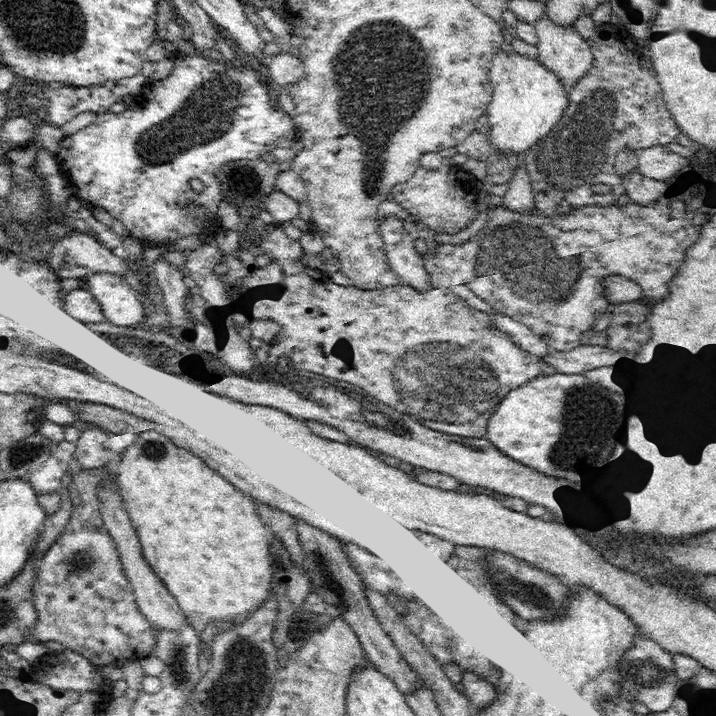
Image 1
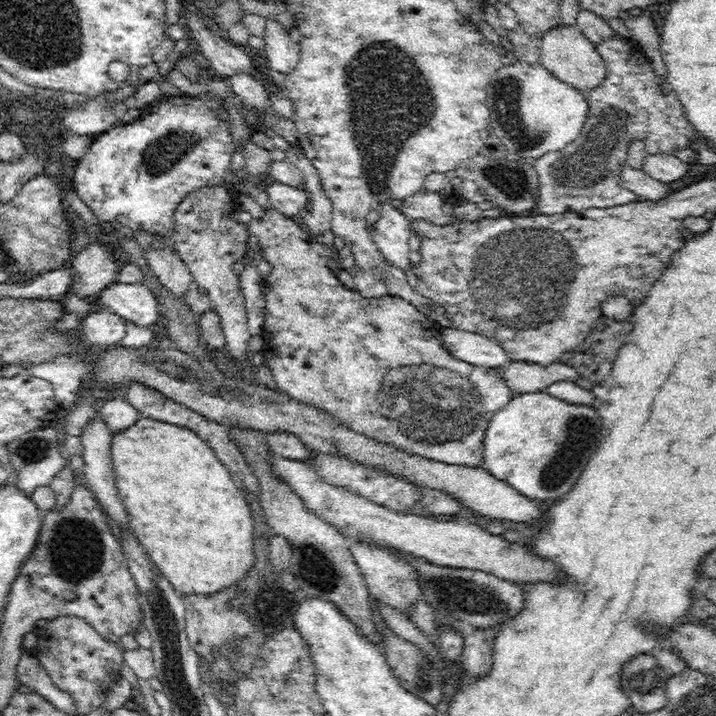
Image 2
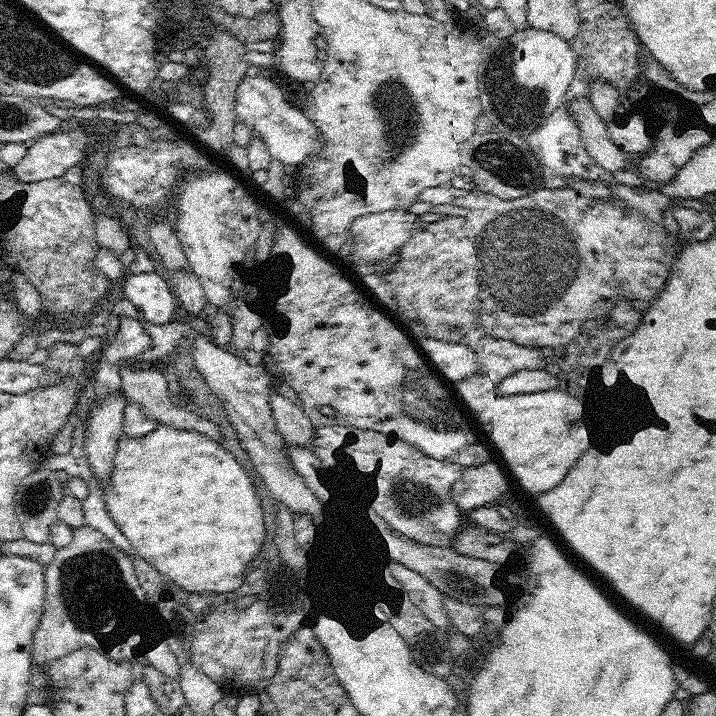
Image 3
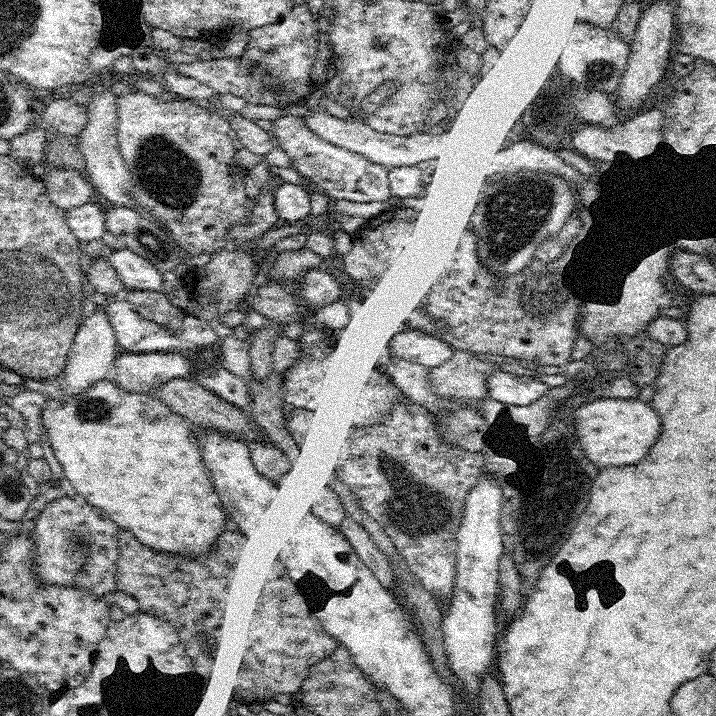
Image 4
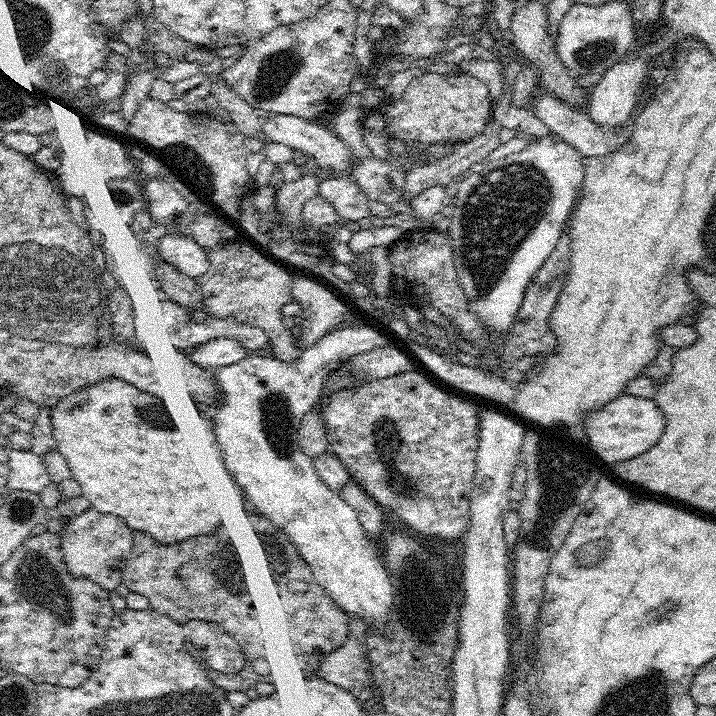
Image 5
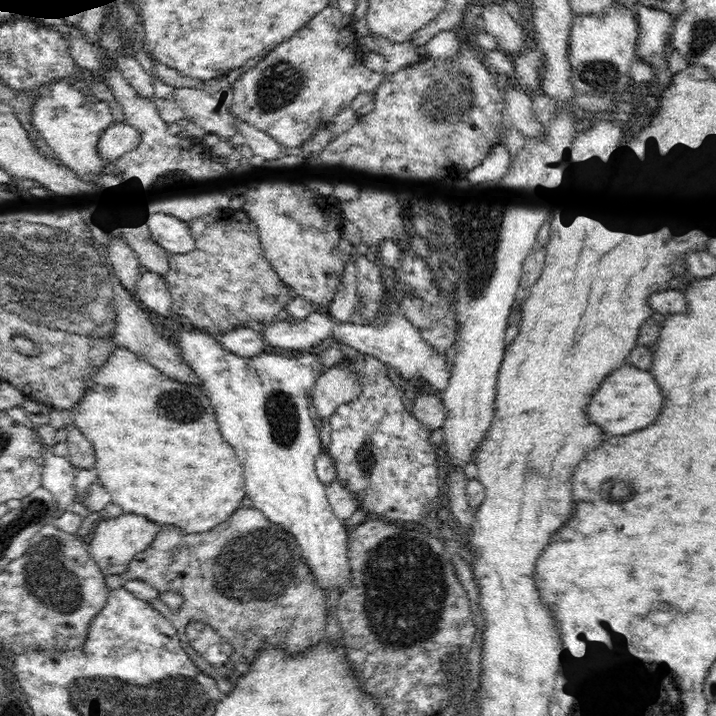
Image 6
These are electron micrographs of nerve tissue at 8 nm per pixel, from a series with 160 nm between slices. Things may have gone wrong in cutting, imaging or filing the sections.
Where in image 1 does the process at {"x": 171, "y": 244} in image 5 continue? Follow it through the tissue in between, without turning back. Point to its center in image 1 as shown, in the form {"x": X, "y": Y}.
{"x": 121, "y": 306}

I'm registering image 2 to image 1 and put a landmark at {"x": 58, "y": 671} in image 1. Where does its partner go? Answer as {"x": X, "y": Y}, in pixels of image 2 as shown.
{"x": 63, "y": 647}

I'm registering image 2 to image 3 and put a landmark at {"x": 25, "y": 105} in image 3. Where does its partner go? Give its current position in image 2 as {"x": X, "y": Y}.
{"x": 20, "y": 90}

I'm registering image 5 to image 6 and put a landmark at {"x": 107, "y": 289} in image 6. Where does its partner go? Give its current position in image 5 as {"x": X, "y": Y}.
{"x": 104, "y": 309}

